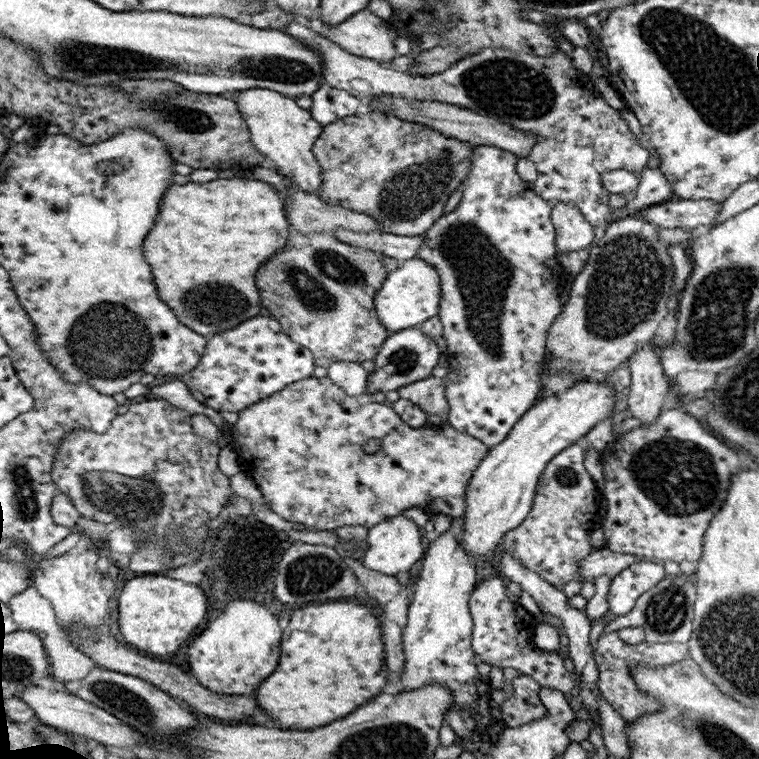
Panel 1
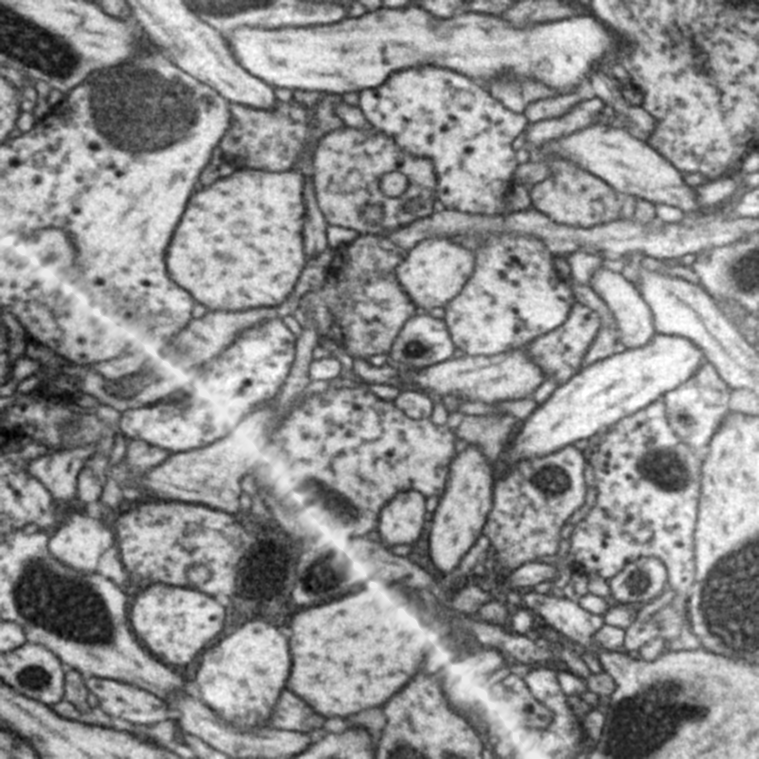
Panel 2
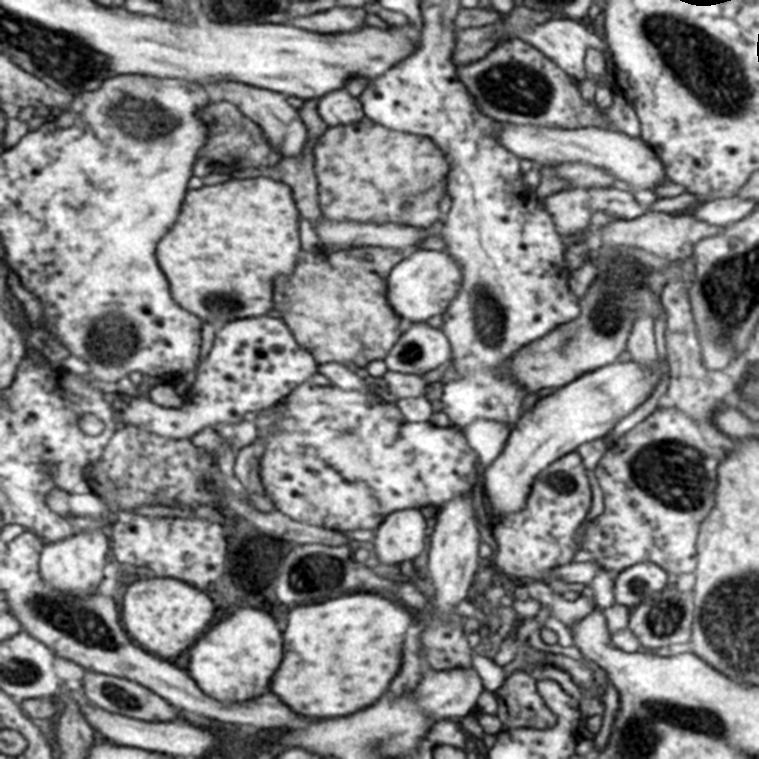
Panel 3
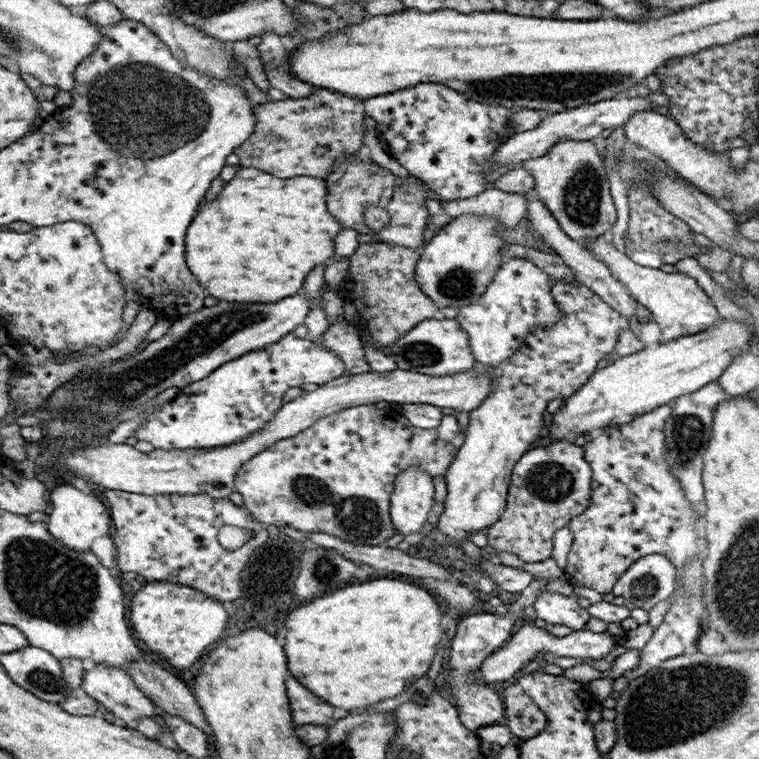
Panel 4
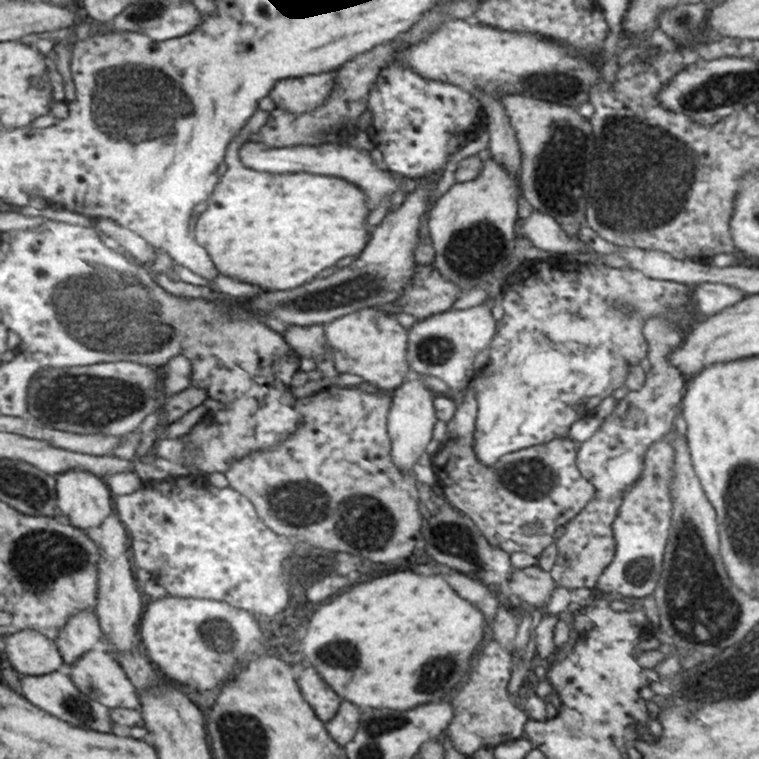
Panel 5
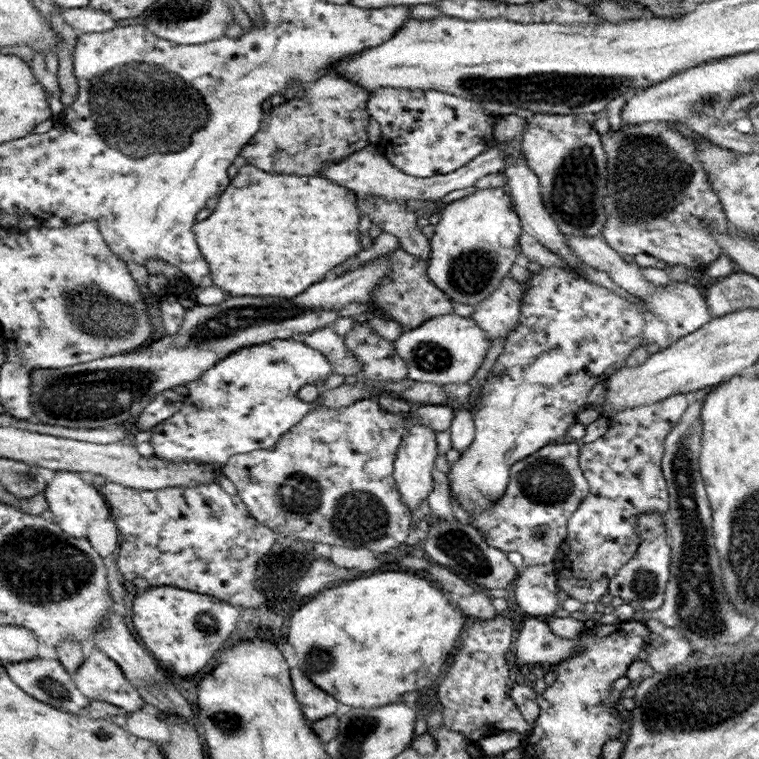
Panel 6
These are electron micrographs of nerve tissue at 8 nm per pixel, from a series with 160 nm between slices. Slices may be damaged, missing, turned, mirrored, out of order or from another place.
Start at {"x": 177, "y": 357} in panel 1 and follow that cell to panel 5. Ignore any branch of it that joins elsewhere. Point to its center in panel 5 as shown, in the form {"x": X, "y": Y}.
{"x": 151, "y": 120}

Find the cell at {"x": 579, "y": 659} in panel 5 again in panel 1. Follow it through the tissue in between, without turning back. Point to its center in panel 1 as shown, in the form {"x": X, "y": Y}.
{"x": 521, "y": 757}

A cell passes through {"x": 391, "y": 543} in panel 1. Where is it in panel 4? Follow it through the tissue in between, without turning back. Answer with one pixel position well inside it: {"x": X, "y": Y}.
{"x": 413, "y": 500}

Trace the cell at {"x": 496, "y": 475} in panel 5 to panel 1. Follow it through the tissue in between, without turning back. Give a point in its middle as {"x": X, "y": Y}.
{"x": 556, "y": 539}

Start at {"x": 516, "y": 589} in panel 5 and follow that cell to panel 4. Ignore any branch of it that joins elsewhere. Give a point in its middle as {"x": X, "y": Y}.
{"x": 563, "y": 611}

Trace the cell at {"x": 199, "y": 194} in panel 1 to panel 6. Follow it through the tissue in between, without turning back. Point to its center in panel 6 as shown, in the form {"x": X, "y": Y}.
{"x": 271, "y": 235}

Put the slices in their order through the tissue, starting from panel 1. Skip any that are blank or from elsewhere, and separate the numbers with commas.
1, 3, 2, 4, 6, 5

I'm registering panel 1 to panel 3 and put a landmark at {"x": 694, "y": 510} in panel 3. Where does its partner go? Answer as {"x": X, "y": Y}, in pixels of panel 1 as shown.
{"x": 694, "y": 510}

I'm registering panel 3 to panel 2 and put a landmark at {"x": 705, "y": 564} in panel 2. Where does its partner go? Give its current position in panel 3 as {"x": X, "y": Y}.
{"x": 709, "y": 568}

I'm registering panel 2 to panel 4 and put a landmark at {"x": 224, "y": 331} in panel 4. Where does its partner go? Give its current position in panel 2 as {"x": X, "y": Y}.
{"x": 220, "y": 327}

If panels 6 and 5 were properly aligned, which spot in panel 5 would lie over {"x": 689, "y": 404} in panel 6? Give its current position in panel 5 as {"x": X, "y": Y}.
{"x": 681, "y": 398}

